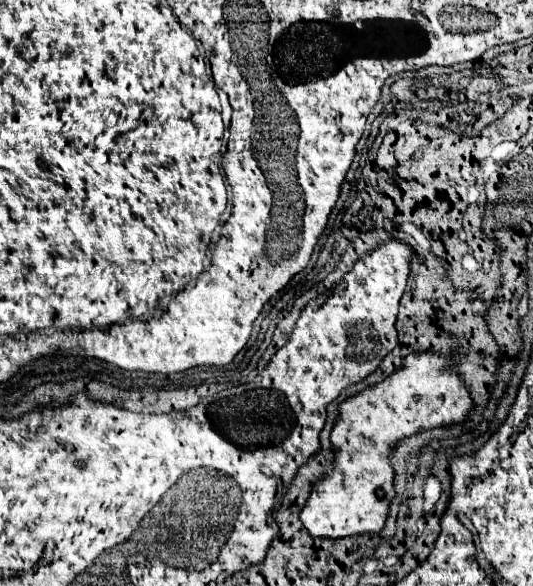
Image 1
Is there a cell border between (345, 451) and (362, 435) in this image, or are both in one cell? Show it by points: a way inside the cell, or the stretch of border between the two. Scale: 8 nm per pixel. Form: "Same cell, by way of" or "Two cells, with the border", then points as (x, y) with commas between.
Same cell, by way of (354, 444)

